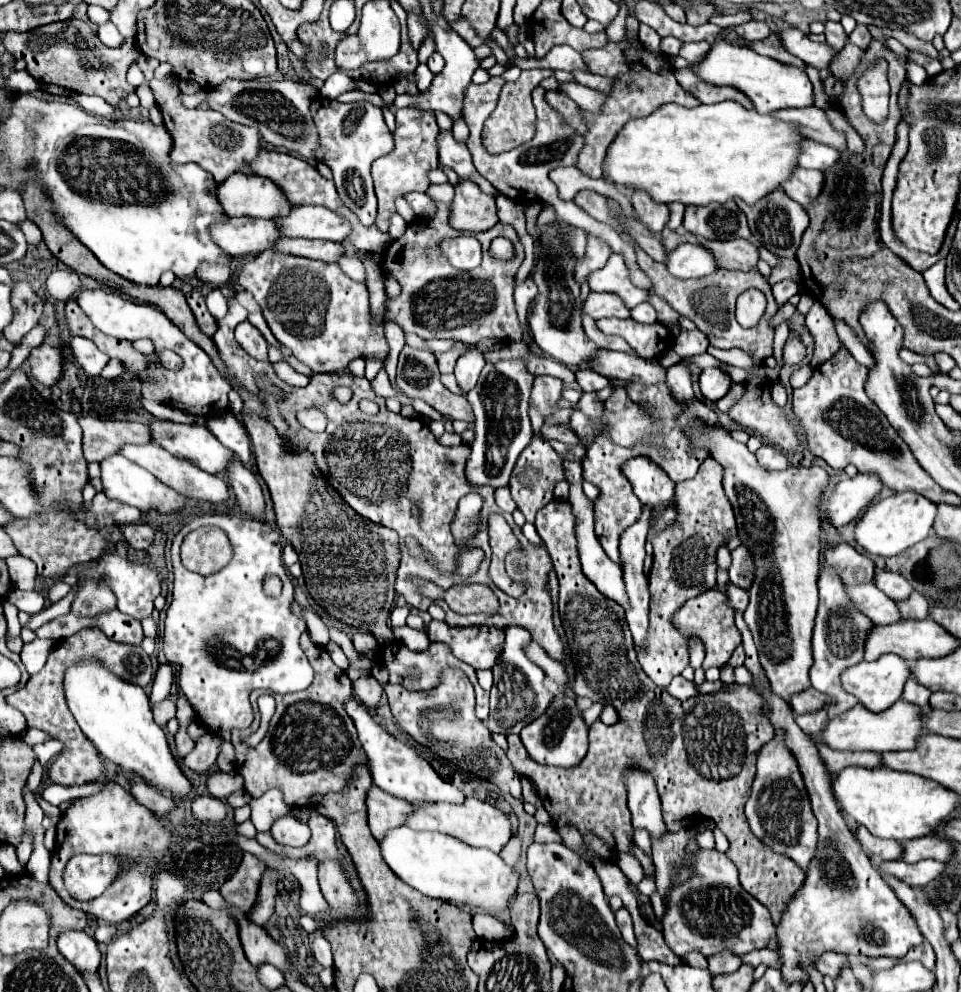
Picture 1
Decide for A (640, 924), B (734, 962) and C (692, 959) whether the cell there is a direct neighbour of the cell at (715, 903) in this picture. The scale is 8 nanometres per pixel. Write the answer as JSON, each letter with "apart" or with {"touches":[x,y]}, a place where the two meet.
{"A":{"touches":[668,946]},"B":{"touches":[723,951]},"C":{"touches":[699,952]}}

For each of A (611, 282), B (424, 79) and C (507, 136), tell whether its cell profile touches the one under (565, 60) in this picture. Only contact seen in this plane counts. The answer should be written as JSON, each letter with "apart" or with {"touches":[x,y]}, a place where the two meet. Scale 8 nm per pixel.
{"A":"apart","B":"apart","C":{"touches":[538,68]}}

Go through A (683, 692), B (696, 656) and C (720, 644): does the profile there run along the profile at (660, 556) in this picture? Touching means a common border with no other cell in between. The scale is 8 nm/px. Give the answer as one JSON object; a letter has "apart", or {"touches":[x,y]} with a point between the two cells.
{"A":{"touches":[671,679]},"B":{"touches":[689,651]},"C":{"touches":[682,606]}}

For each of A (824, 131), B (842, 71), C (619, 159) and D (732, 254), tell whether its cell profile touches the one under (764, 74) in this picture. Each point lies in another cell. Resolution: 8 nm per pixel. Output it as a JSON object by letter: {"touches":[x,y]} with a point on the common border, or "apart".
{"A":{"touches":[790,107]},"B":"apart","C":{"touches":[761,113]},"D":"apart"}

